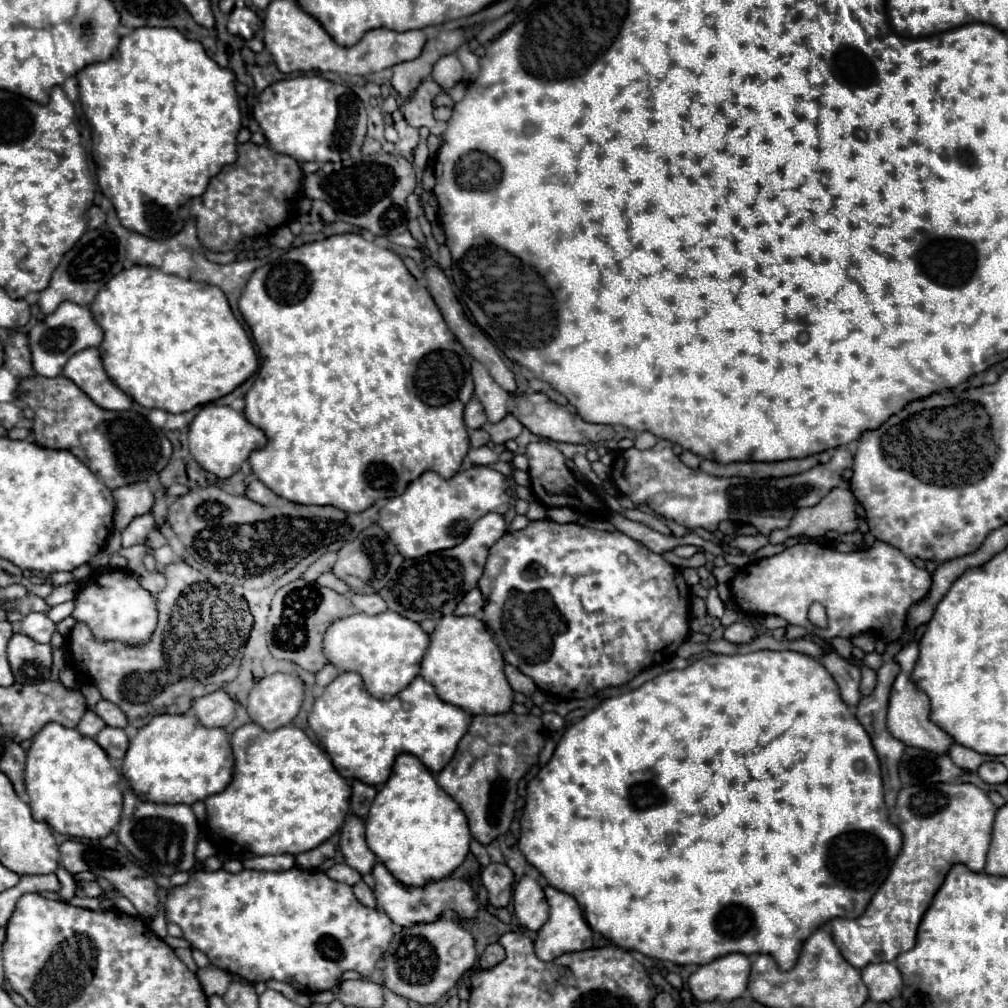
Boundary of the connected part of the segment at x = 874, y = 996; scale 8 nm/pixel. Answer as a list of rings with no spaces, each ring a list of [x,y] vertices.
[[[879,962],[879,964],[867,964],[861,970],[863,982],[869,990],[871,1000],[893,1000],[903,990],[903,978],[901,972],[893,962]]]

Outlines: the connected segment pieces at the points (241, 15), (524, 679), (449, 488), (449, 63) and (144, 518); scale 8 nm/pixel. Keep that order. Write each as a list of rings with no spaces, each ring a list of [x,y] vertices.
[[[241,6],[241,8],[235,8],[231,14],[229,14],[229,22],[227,22],[227,30],[233,34],[233,36],[241,36],[245,40],[253,38],[255,32],[259,28],[259,18],[257,14],[247,8],[247,6]]]
[[[505,664],[505,676],[507,676],[507,680],[515,692],[531,696],[537,690],[537,684],[533,680],[529,680],[529,676],[525,676],[517,668],[513,668],[511,664]]]
[[[471,466],[445,480],[437,472],[425,472],[413,480],[401,496],[391,498],[379,512],[379,526],[389,532],[389,538],[405,558],[419,558],[429,552],[453,548],[465,540],[471,526],[485,514],[505,514],[509,510],[509,480],[489,468]]]
[[[447,54],[435,62],[433,80],[441,88],[445,88],[445,90],[453,88],[457,82],[461,82],[461,78],[463,78],[463,66],[455,54]]]
[[[147,512],[147,514],[141,514],[141,516],[135,516],[129,526],[123,530],[123,540],[121,540],[121,546],[127,548],[127,546],[135,546],[135,544],[143,544],[147,540],[147,536],[157,530],[157,522],[155,522],[155,516],[153,512]]]

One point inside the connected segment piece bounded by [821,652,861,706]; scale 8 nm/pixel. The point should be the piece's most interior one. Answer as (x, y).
(848, 677)

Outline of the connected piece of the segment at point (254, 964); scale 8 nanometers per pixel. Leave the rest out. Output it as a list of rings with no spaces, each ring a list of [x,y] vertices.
[[[225,868],[215,872],[195,870],[187,884],[169,888],[165,916],[183,930],[183,938],[201,950],[213,966],[237,974],[251,984],[261,980],[289,982],[305,994],[331,990],[335,980],[347,970],[355,970],[363,978],[371,976],[395,934],[395,924],[389,916],[383,910],[357,904],[351,886],[331,880],[325,872],[307,872],[301,868],[283,872],[241,870],[237,874]]]

